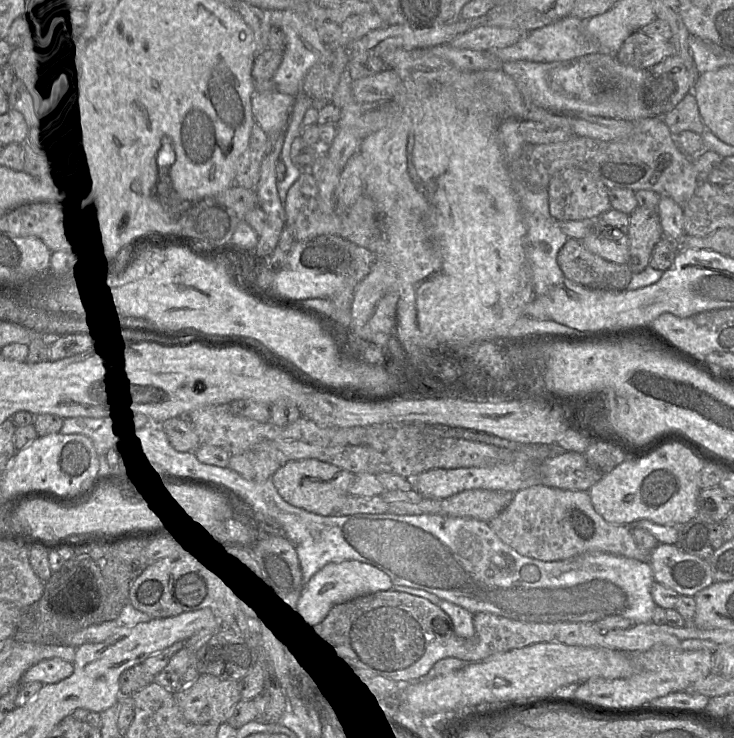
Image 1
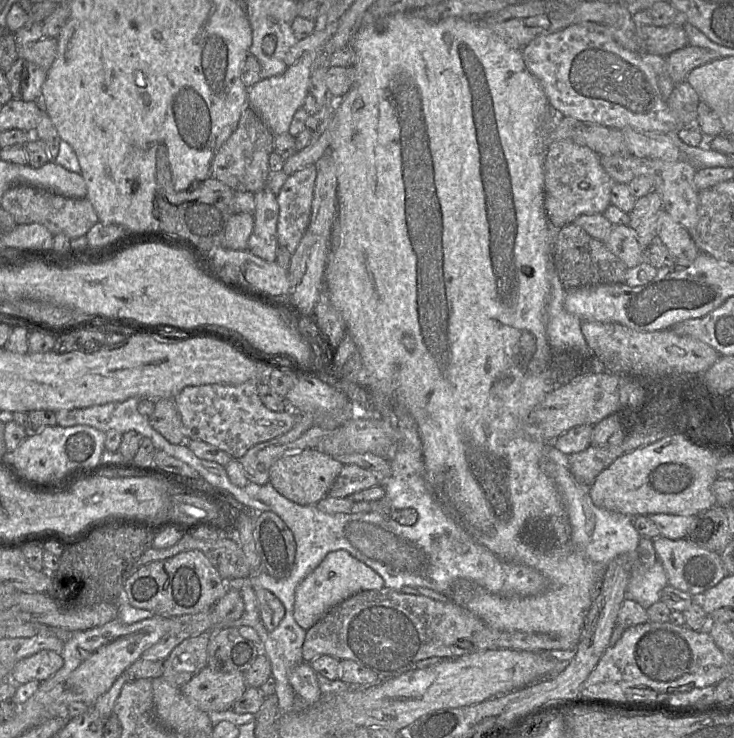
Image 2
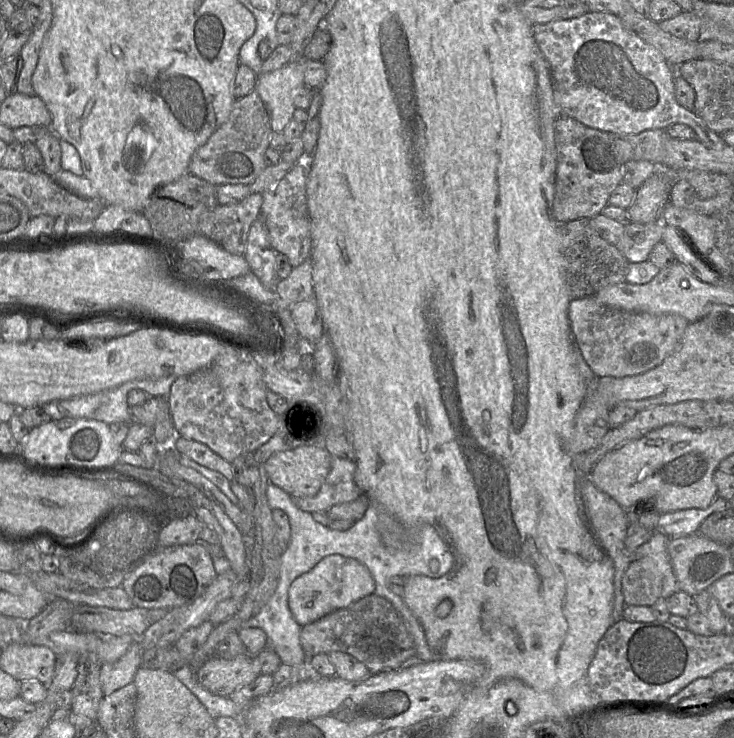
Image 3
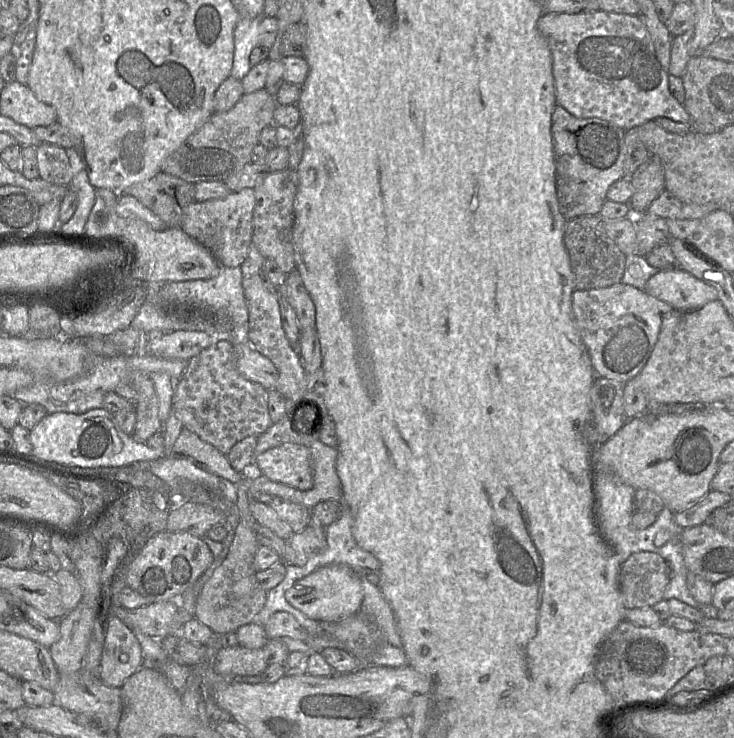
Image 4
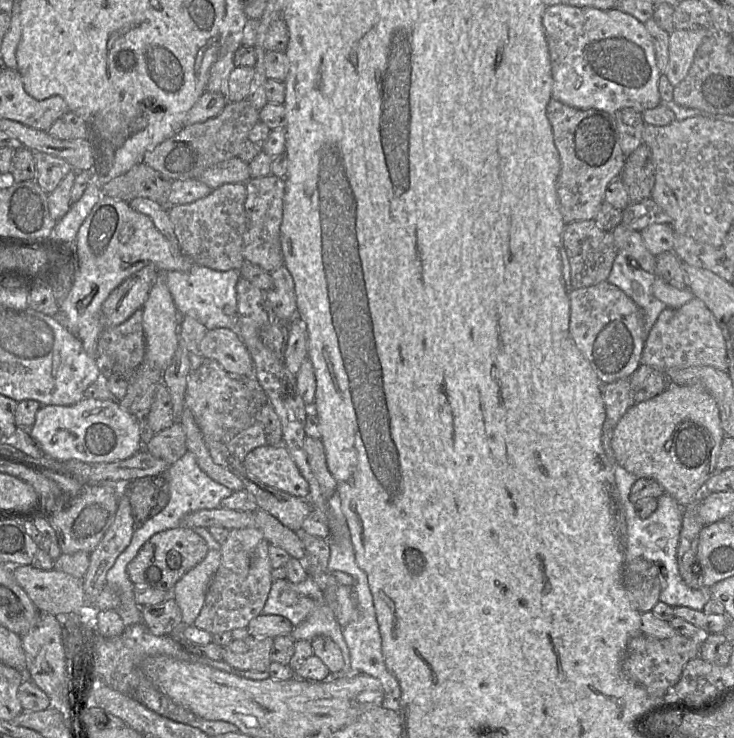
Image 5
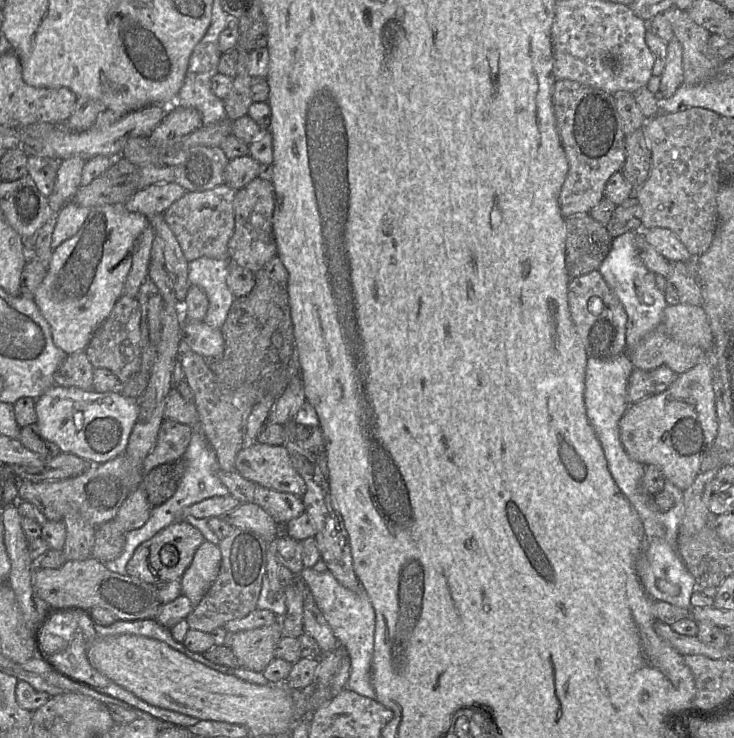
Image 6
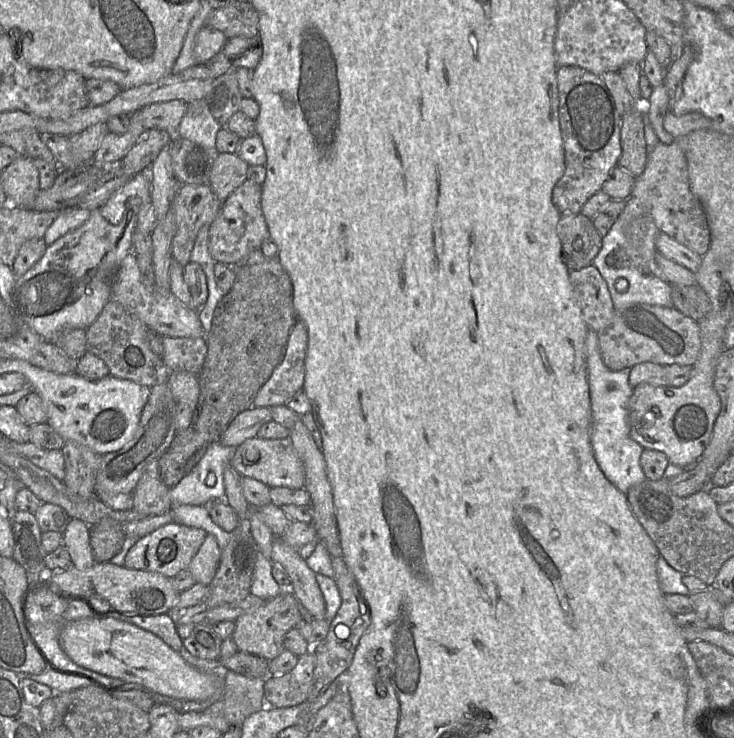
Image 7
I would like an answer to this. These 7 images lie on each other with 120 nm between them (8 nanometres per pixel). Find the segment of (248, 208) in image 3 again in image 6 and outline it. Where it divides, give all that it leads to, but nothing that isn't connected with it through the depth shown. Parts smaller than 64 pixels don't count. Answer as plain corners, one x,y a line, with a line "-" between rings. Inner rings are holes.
226,184
202,192
187,191
163,213
188,262
200,257
229,259
228,243
235,227
235,195
236,190

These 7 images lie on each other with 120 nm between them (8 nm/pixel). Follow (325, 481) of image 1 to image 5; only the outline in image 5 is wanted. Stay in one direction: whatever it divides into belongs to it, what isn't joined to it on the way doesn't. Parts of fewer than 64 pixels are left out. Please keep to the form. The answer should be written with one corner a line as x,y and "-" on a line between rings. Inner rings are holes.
283,444
255,448
242,464
249,474
274,489
303,499
309,494
307,481

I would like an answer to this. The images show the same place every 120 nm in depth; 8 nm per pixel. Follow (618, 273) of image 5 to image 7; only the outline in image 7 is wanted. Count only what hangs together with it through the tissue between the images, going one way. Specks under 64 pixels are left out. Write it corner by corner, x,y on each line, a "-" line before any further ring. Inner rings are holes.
629,197
618,220
602,237
602,248
593,260
593,265
607,283
615,311
622,311
630,305
639,303
667,308
674,307
671,299
672,285
665,280
665,276
655,260
657,253
655,239
659,232
640,201
-
640,216
644,216
642,221
643,237
640,242
631,242
626,236
626,226
631,220
-
621,278
628,281
626,292
619,292
616,288
616,282

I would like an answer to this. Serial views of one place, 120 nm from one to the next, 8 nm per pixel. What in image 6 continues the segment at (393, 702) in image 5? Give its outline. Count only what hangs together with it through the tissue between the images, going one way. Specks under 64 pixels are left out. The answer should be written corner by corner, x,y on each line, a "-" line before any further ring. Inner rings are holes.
303,567
298,577
310,590
316,604
333,630
339,646
349,656
350,673
346,688
366,698
375,700
375,691
371,684
375,612
369,597
362,587
361,590
353,592
342,586
329,570
319,573
312,568

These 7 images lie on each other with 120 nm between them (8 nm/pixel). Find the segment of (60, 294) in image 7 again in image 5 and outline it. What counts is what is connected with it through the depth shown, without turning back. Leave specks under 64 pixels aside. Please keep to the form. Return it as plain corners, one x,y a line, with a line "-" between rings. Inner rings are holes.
102,195
93,206
73,244
78,267
74,271
72,287
54,318
81,341
85,352
95,361
97,342
104,330
102,304
115,288
148,265
154,266
158,272
184,272
194,266
193,261
183,253
172,253
170,243
148,216
131,208
129,202
106,195

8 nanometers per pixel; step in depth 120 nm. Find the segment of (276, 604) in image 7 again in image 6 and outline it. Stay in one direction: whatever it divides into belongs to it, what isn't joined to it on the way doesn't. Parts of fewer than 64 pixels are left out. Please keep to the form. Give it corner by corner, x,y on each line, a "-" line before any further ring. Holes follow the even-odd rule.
280,619
269,626
233,633
230,648
239,667
254,672
263,672
275,658
274,650
281,637

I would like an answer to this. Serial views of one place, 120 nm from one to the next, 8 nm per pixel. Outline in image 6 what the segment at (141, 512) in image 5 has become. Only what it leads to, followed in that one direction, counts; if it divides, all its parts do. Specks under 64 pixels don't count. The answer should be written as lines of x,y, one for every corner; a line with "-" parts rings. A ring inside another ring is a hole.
182,457
175,462
159,465
144,476
141,484
151,507
161,505
173,496
184,471

